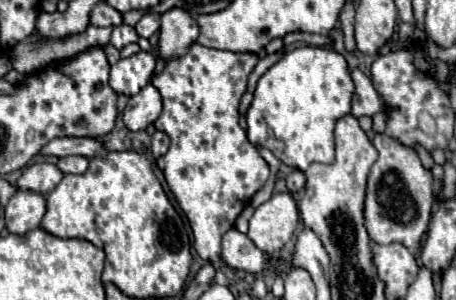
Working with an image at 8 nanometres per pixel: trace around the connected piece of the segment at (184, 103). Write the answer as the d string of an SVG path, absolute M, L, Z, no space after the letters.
M191 44L185 56L171 58L161 74L155 74L151 84L159 90L163 98L163 112L155 120L155 128L163 130L171 138L167 154L157 158L157 166L163 170L169 190L175 194L179 206L189 218L193 230L193 244L197 254L217 264L221 262L221 238L231 230L231 222L237 218L237 198L247 206L253 192L263 188L263 180L269 178L269 164L261 158L257 148L247 140L245 130L239 126L239 102L247 88L247 76L257 64L257 54L239 54L205 48L201 44Z

